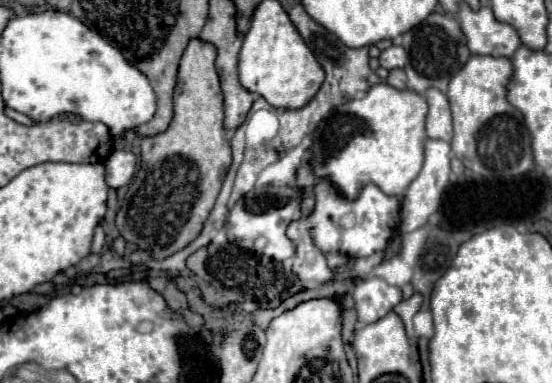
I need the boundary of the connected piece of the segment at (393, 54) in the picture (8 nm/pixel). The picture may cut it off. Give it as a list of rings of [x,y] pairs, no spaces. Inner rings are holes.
[[[390,45],[388,49],[384,49],[382,53],[380,53],[380,65],[384,67],[384,69],[396,69],[396,67],[404,67],[406,65],[406,61],[408,61],[408,55],[404,55],[404,47],[400,47],[400,45]]]

